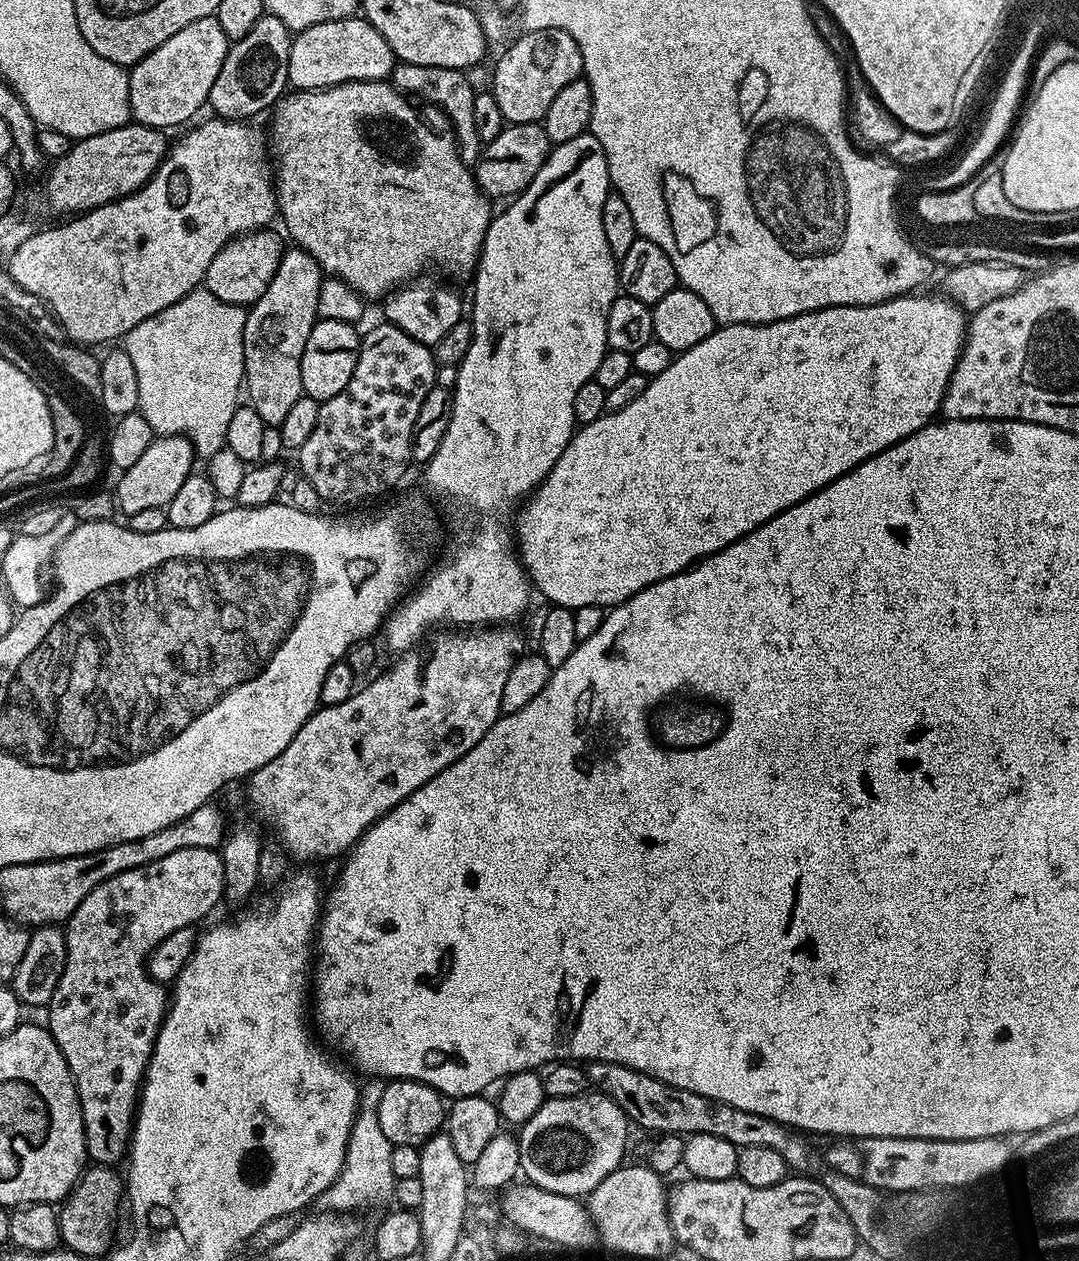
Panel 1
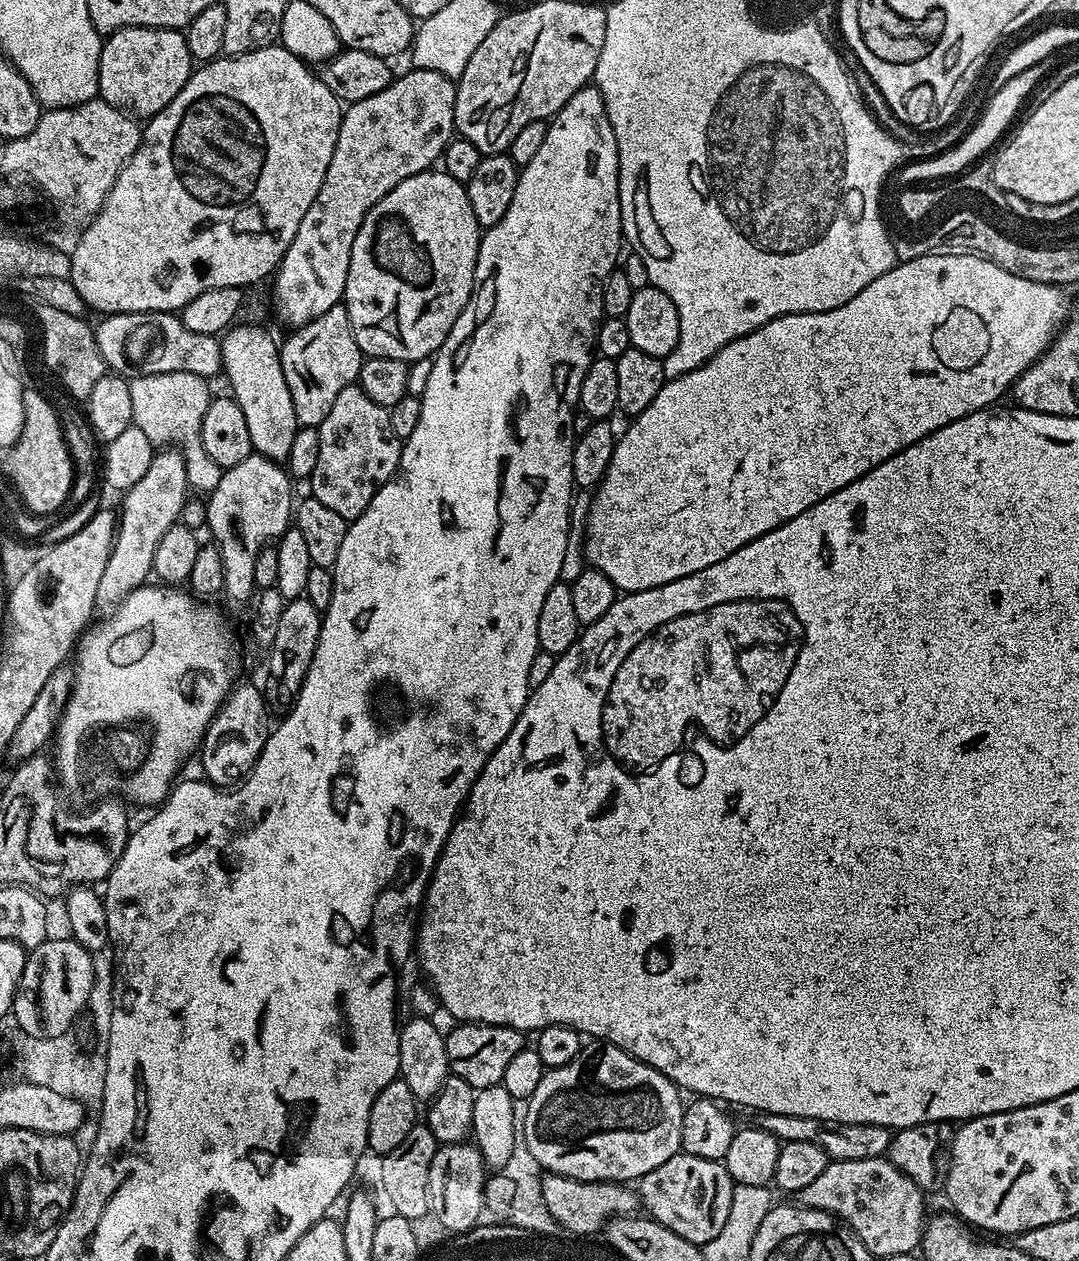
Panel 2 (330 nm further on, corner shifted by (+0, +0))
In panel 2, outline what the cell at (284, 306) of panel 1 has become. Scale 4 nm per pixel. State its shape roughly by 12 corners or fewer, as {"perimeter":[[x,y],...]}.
{"perimeter":[[453,77],[343,109],[271,281],[288,330],[343,301],[354,238],[454,139]]}

